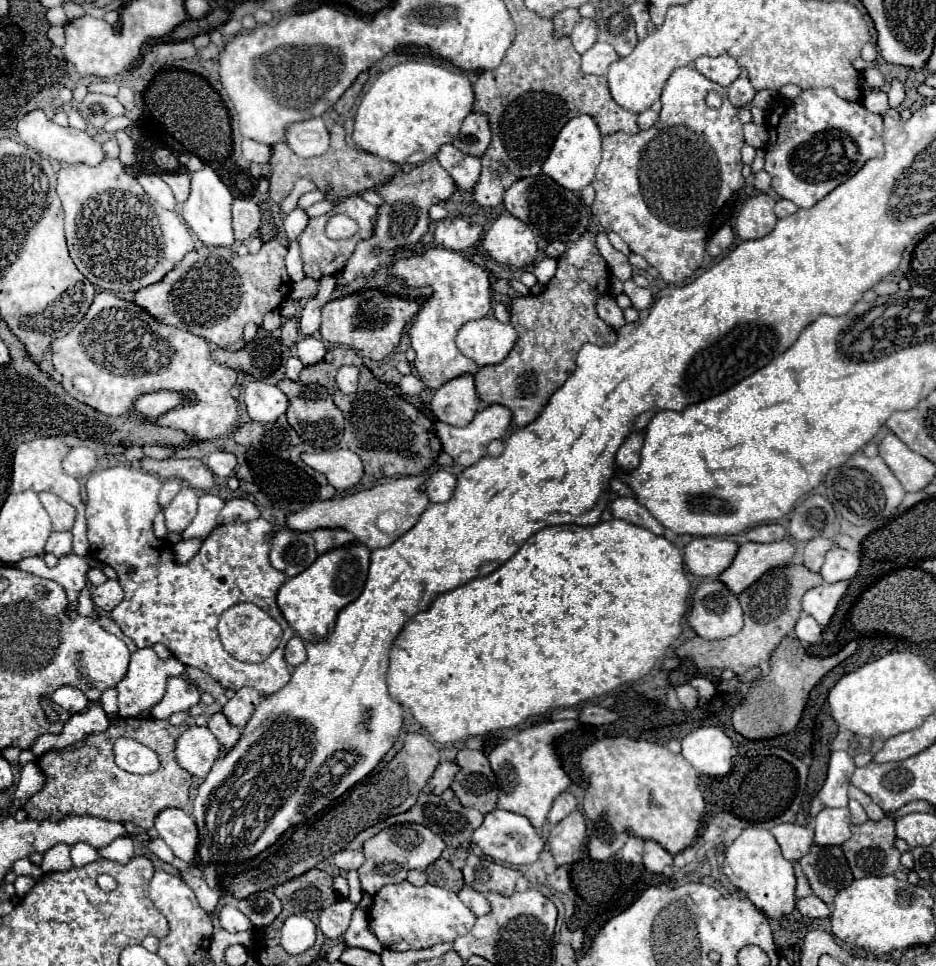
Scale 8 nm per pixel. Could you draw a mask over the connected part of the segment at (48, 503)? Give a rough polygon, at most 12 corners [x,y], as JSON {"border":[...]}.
{"border":[[40,492],[40,502],[54,530],[70,530],[74,506],[52,492]]}

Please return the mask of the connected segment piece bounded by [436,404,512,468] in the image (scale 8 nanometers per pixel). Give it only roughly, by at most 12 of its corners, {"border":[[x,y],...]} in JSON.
{"border":[[490,404],[464,428],[436,422],[436,434],[466,468],[500,440],[512,412]]}

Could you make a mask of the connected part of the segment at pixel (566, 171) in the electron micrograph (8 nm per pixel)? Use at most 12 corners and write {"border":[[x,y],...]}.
{"border":[[592,116],[564,124],[542,172],[582,190],[602,158]]}

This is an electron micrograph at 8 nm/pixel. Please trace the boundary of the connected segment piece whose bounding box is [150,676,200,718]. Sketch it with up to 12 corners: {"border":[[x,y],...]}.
{"border":[[170,678],[152,718],[170,718],[200,702],[198,688]]}

